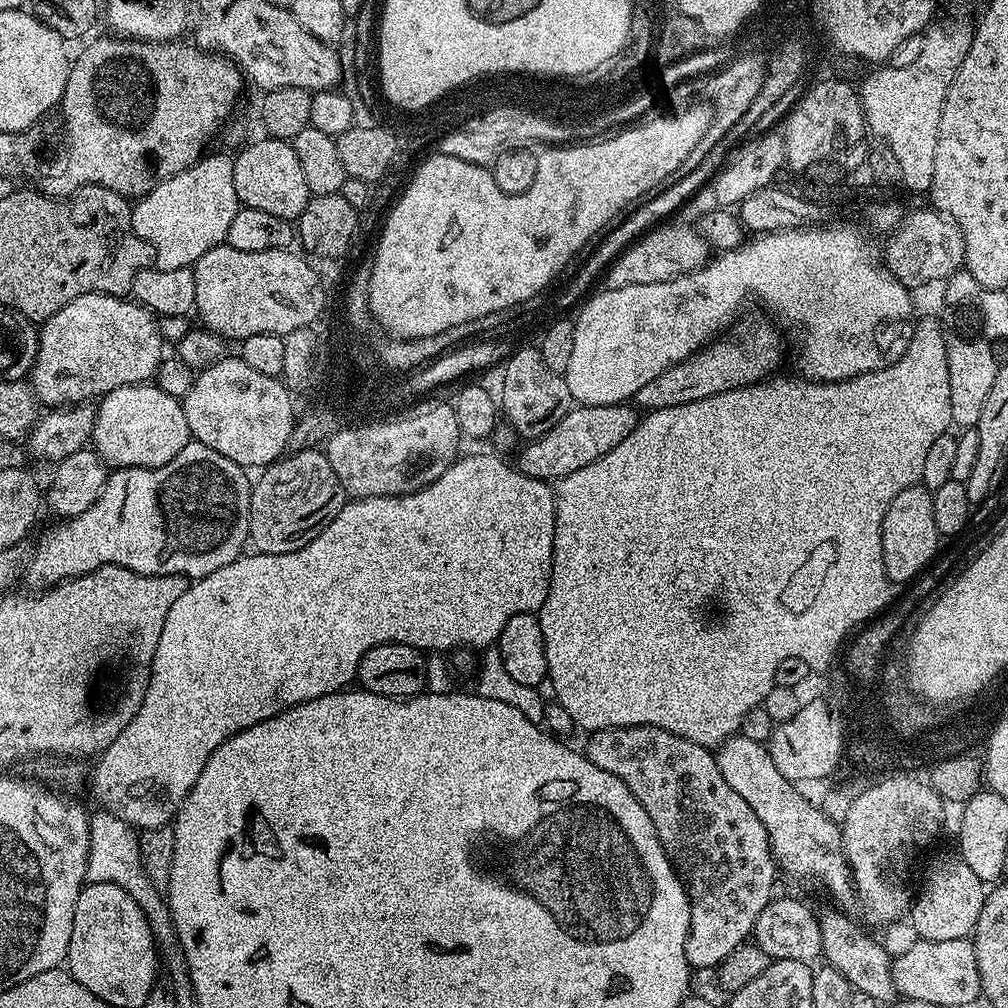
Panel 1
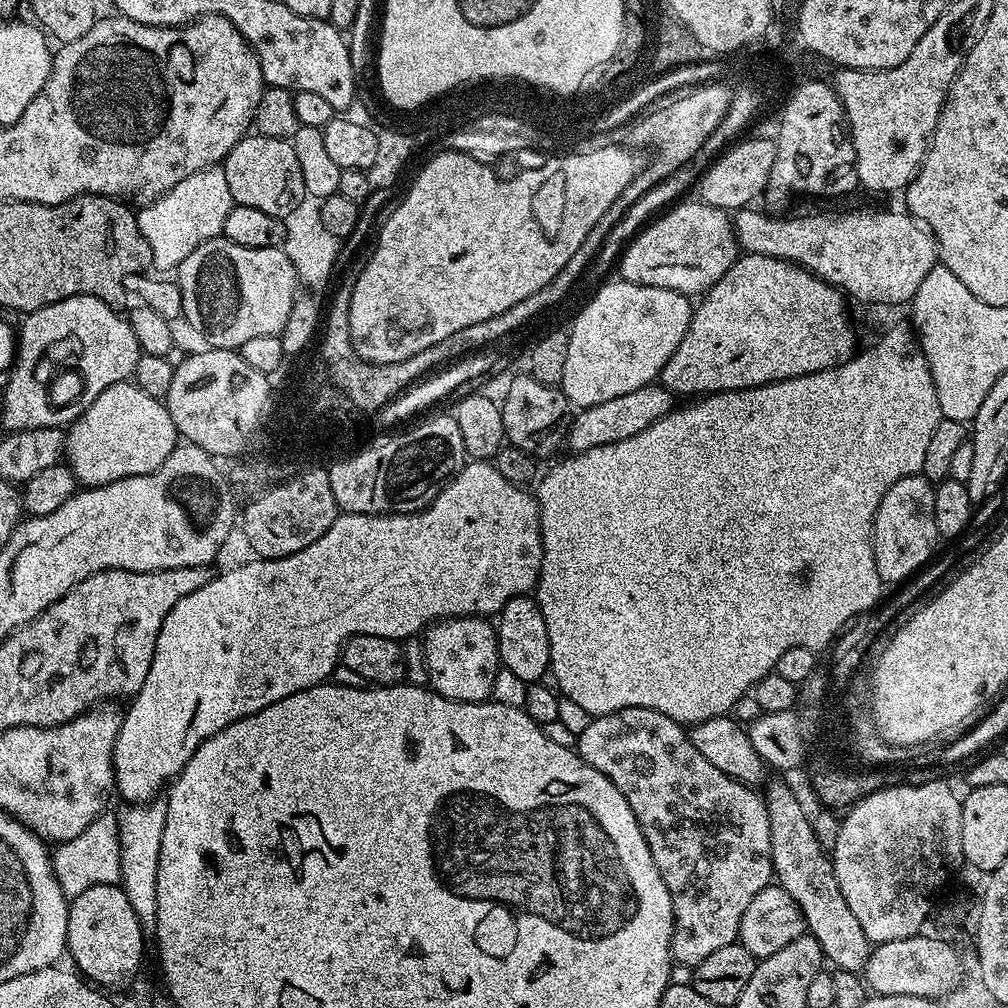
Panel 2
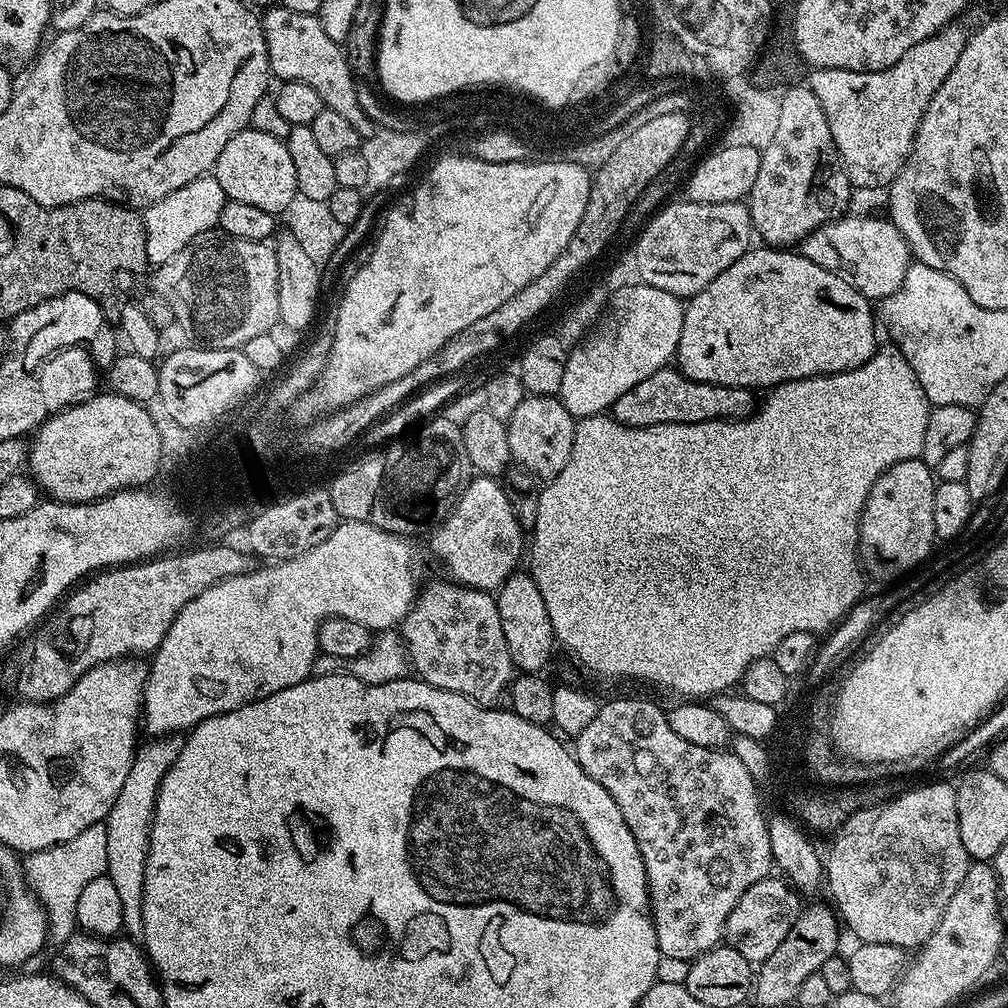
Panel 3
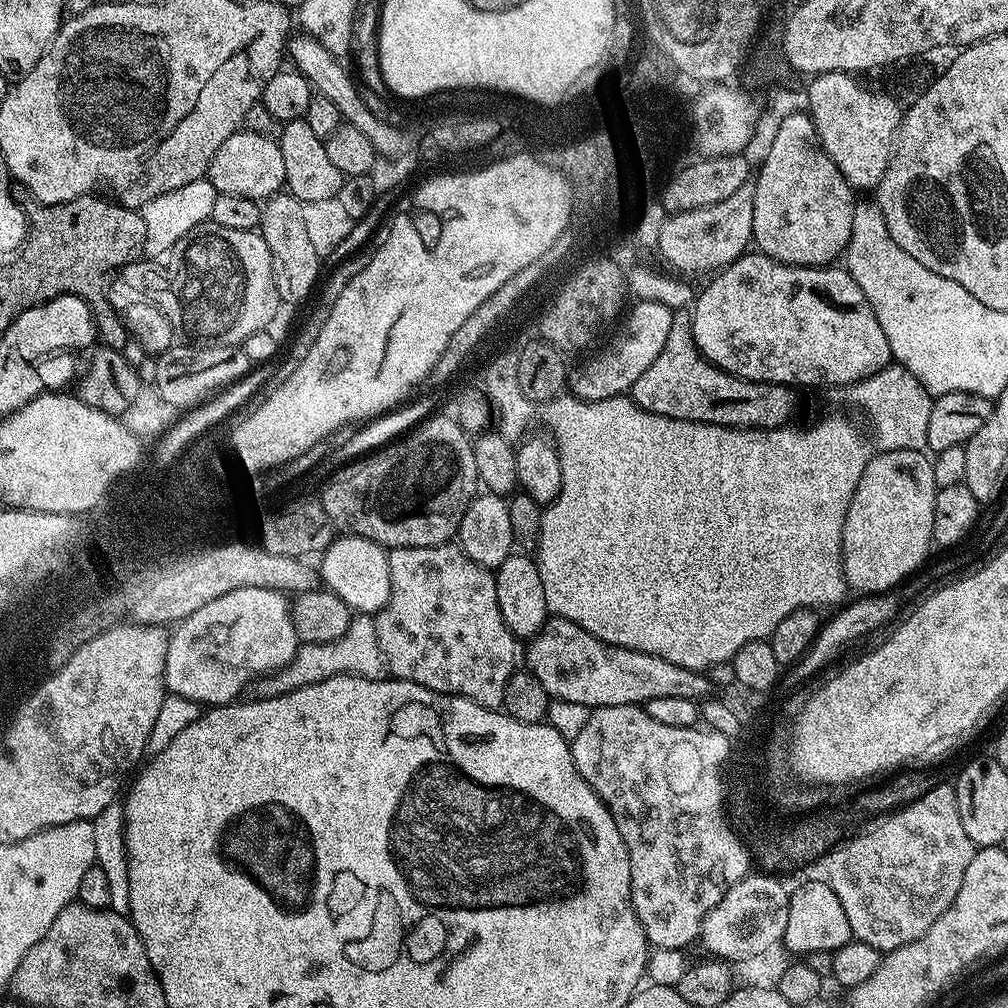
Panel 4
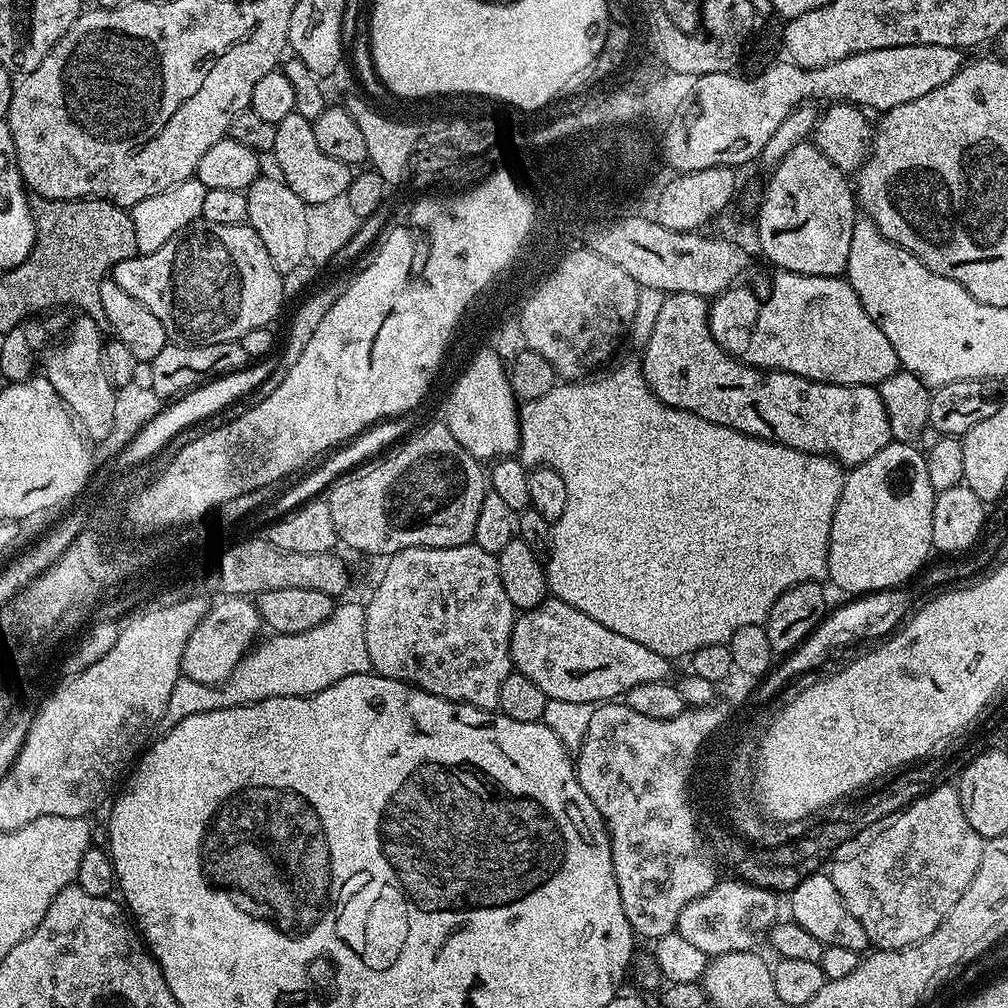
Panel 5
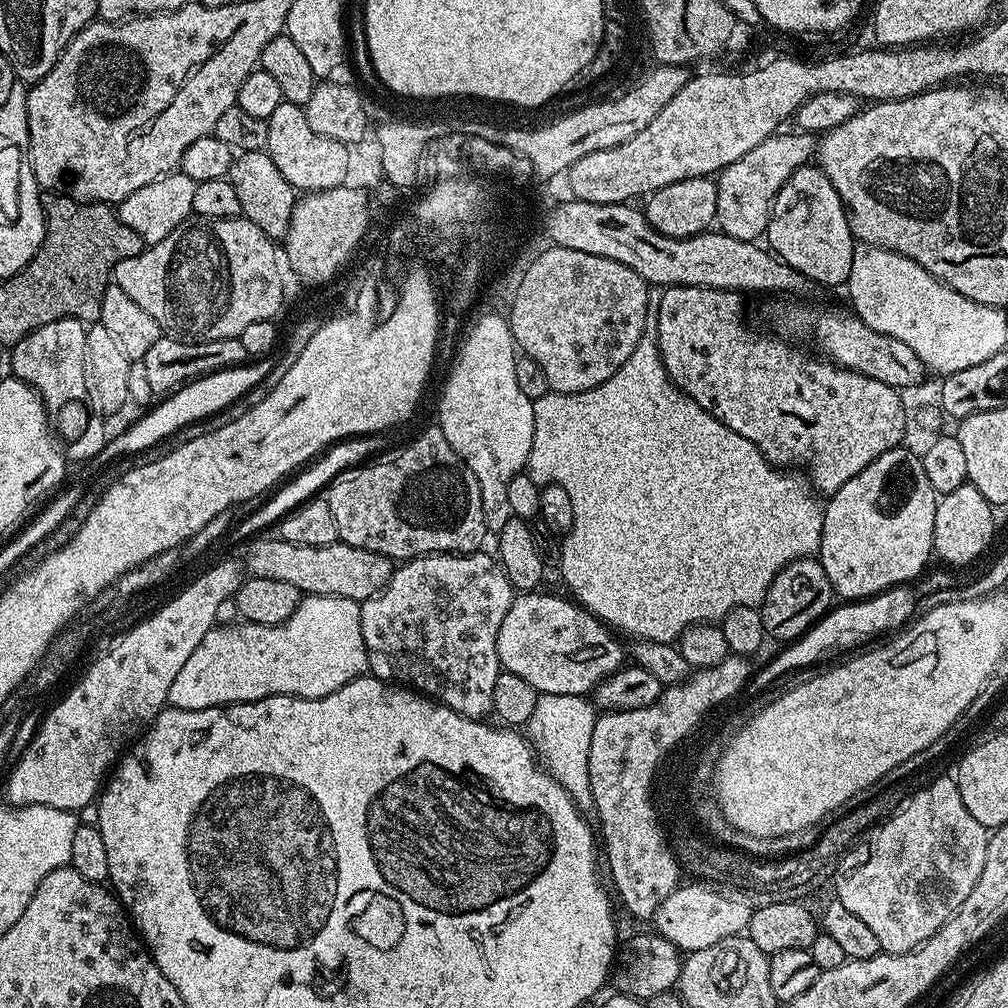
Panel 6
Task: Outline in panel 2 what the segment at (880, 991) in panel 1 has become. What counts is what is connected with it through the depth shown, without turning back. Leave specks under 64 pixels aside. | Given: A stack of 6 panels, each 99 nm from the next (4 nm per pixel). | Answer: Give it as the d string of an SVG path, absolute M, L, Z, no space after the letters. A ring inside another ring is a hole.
M783 779L770 780L767 781L768 789L762 792L762 799L770 818L770 850L775 883L784 888L800 907L807 931L816 939L818 946L822 946L825 961L833 964L833 969L859 973L868 961L873 945L868 943L850 906L846 906L846 898L842 898L842 890L838 890L838 878L829 853L820 847L818 838L814 838L814 830L806 814L802 814L798 798L790 794Z

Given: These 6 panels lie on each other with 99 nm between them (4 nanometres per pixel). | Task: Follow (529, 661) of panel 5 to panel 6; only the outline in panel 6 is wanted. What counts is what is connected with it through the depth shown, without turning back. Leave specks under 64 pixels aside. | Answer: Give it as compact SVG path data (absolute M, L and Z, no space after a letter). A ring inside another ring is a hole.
M544 591L521 592L513 595L512 605L510 610L506 610L506 618L502 618L502 626L498 630L496 639L501 669L510 674L518 674L518 678L530 682L530 686L534 686L538 694L545 692L588 696L605 678L625 667L626 648L615 640L617 637L613 629L592 615L588 609L581 608L567 595L551 596Z

